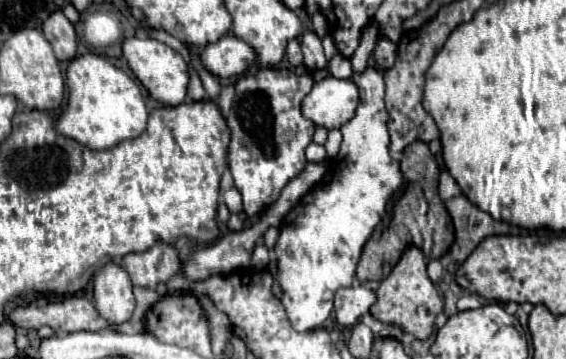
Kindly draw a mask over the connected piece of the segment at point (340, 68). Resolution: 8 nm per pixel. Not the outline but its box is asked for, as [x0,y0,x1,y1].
[325,54,351,78]

